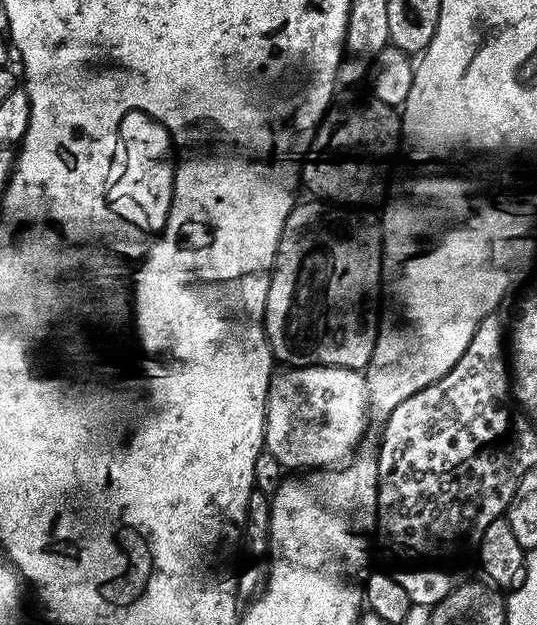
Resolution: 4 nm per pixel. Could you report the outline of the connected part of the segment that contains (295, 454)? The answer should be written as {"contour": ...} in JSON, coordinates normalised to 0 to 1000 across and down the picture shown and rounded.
{"contour":[[[575,582],[572,589],[529,586],[508,594],[507,610],[499,613],[492,715],[510,726],[510,733],[518,733],[531,752],[601,752],[633,746],[665,722],[663,709],[685,685],[685,666],[689,648],[676,594],[661,589],[601,589],[596,582]]]}

